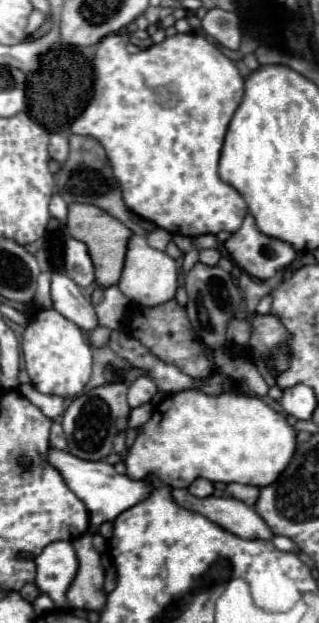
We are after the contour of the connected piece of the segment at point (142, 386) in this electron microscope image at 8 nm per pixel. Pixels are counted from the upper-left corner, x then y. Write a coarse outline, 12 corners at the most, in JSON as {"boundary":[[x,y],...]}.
{"boundary":[[140,376],[128,388],[130,408],[148,404],[156,384]]}

